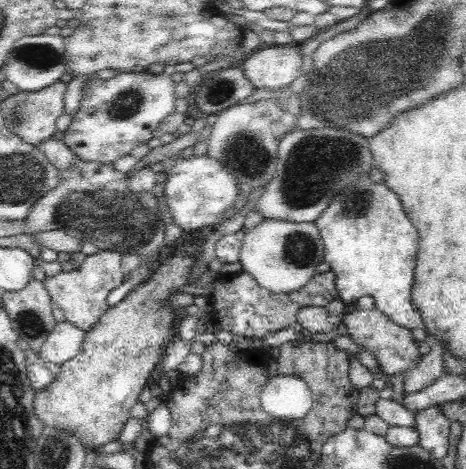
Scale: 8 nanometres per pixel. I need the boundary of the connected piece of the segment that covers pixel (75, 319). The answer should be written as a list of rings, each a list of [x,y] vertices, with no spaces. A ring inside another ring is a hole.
[[[99,251],[97,254],[86,256],[78,270],[60,272],[56,276],[46,276],[44,287],[48,290],[54,306],[64,311],[66,321],[82,331],[90,330],[99,318],[106,314],[108,304],[106,297],[111,290],[118,288],[124,281],[122,274],[122,254],[113,251]]]

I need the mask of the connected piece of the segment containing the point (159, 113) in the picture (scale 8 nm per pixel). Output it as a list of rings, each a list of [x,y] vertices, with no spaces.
[[[147,70],[139,73],[121,72],[107,80],[91,78],[84,85],[80,108],[72,115],[68,130],[63,134],[63,141],[72,149],[76,158],[86,163],[113,164],[121,156],[129,154],[134,147],[147,143],[152,138],[152,132],[159,128],[160,122],[175,111],[177,96],[174,84],[174,80],[164,71],[157,74]]]

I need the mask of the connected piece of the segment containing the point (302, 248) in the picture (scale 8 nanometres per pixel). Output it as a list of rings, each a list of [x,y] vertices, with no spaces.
[[[262,220],[258,226],[245,233],[239,262],[243,272],[256,278],[261,288],[272,293],[295,292],[303,288],[315,275],[317,265],[323,260],[324,244],[316,223],[292,223],[286,220]]]

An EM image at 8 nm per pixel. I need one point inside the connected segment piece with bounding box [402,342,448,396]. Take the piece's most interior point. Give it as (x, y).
(431, 366)

